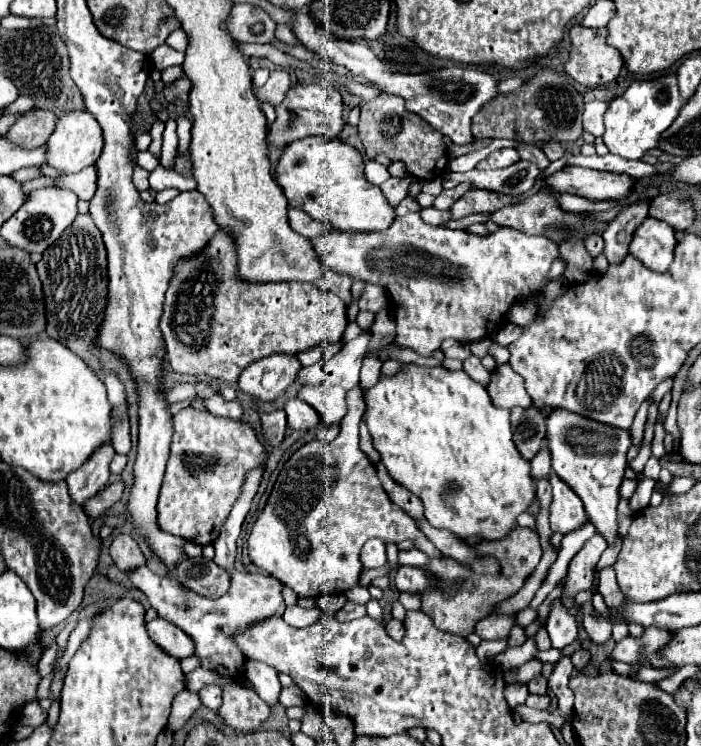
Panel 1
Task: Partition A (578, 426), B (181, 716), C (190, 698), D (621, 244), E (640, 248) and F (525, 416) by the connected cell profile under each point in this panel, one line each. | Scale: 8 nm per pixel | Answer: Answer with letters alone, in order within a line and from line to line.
A
B C
D
E
F

